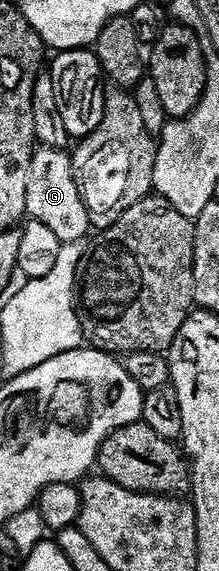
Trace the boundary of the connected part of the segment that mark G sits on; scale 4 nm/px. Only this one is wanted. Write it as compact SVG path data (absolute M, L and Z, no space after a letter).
M40 146L32 153L32 165L26 186L26 206L27 215L42 222L42 226L49 228L53 234L58 234L61 245L80 244L83 236L92 228L86 202L82 202L82 194L74 178L72 157L59 148Z

